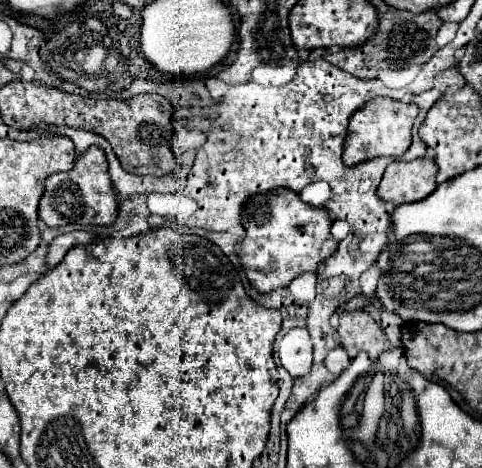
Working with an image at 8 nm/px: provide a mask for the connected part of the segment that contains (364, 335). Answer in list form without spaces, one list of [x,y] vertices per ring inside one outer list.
[[[342,311],[338,333],[344,349],[354,359],[356,353],[366,351],[372,361],[386,349],[386,337],[382,327],[370,317],[368,311]]]

